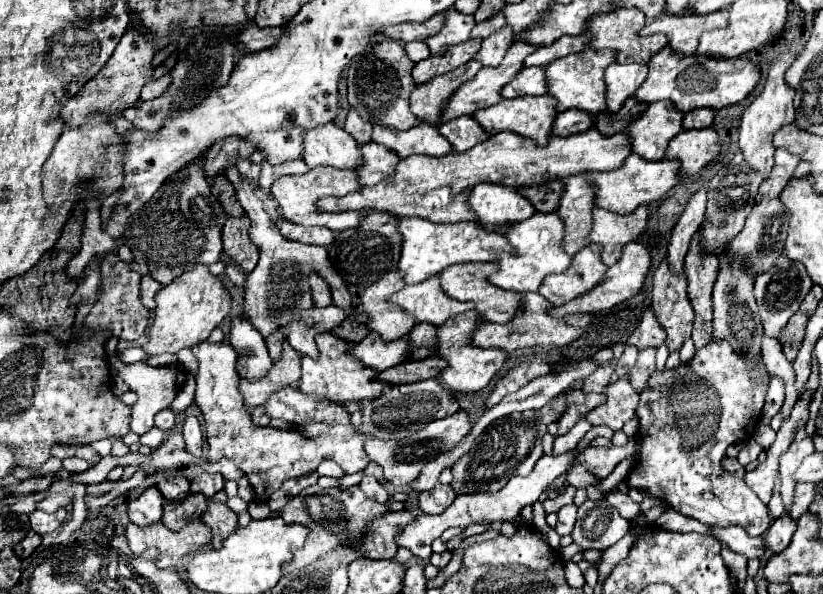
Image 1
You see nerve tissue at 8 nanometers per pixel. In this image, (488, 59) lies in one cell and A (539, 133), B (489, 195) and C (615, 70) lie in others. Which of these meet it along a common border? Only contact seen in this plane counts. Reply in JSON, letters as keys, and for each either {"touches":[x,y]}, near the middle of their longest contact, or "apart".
{"A":"apart","B":"apart","C":"apart"}

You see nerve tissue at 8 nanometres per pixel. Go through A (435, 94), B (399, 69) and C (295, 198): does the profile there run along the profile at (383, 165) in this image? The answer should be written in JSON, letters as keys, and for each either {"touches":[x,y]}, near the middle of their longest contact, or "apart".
{"A":"apart","B":"apart","C":{"touches":[357,177]}}

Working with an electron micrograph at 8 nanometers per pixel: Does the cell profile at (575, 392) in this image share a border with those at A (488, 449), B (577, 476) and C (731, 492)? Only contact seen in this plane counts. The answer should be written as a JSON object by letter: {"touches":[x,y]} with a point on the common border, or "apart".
{"A":{"touches":[565,406]},"B":"apart","C":"apart"}

